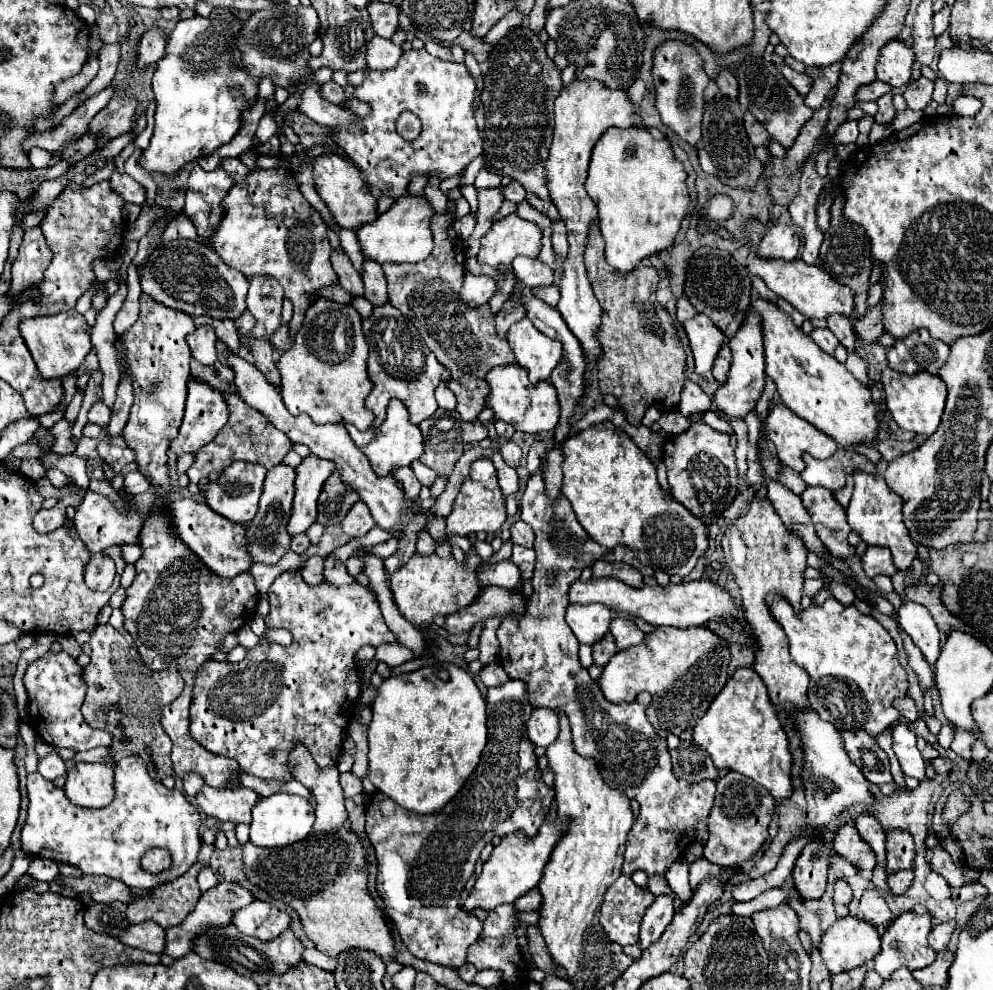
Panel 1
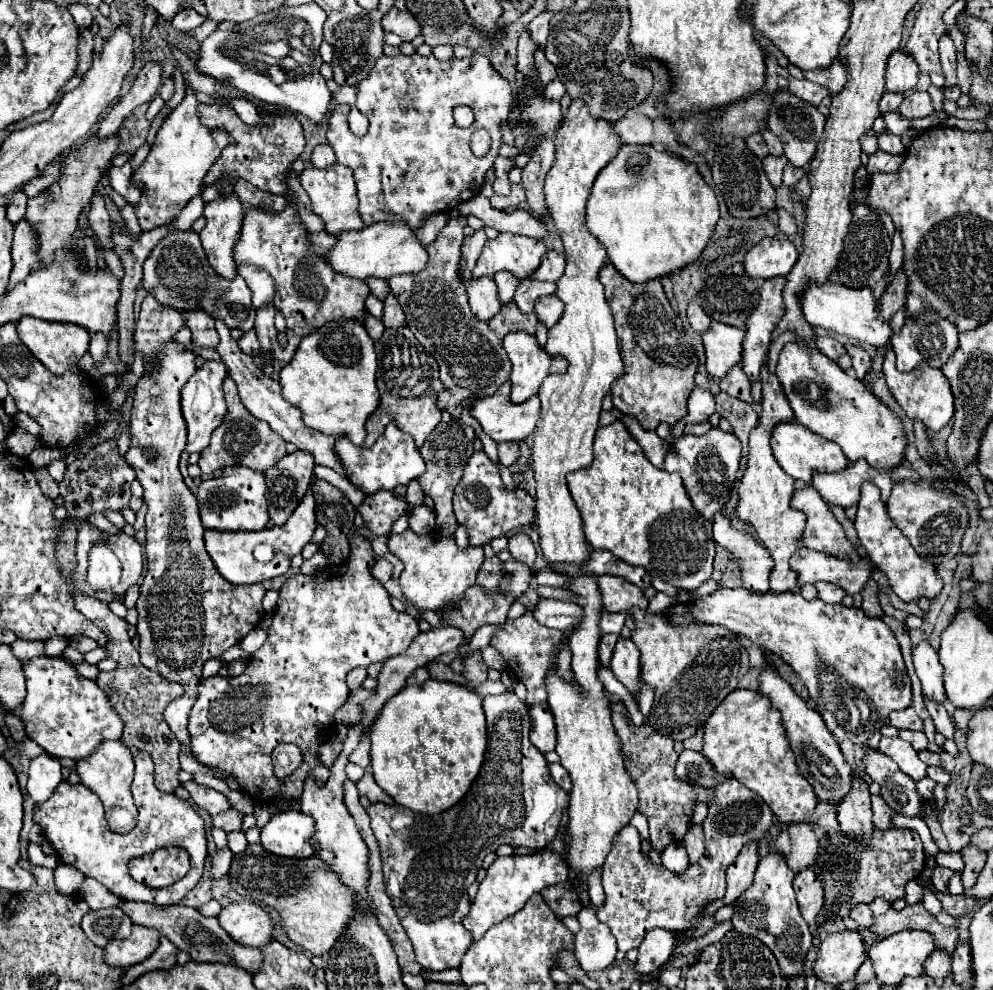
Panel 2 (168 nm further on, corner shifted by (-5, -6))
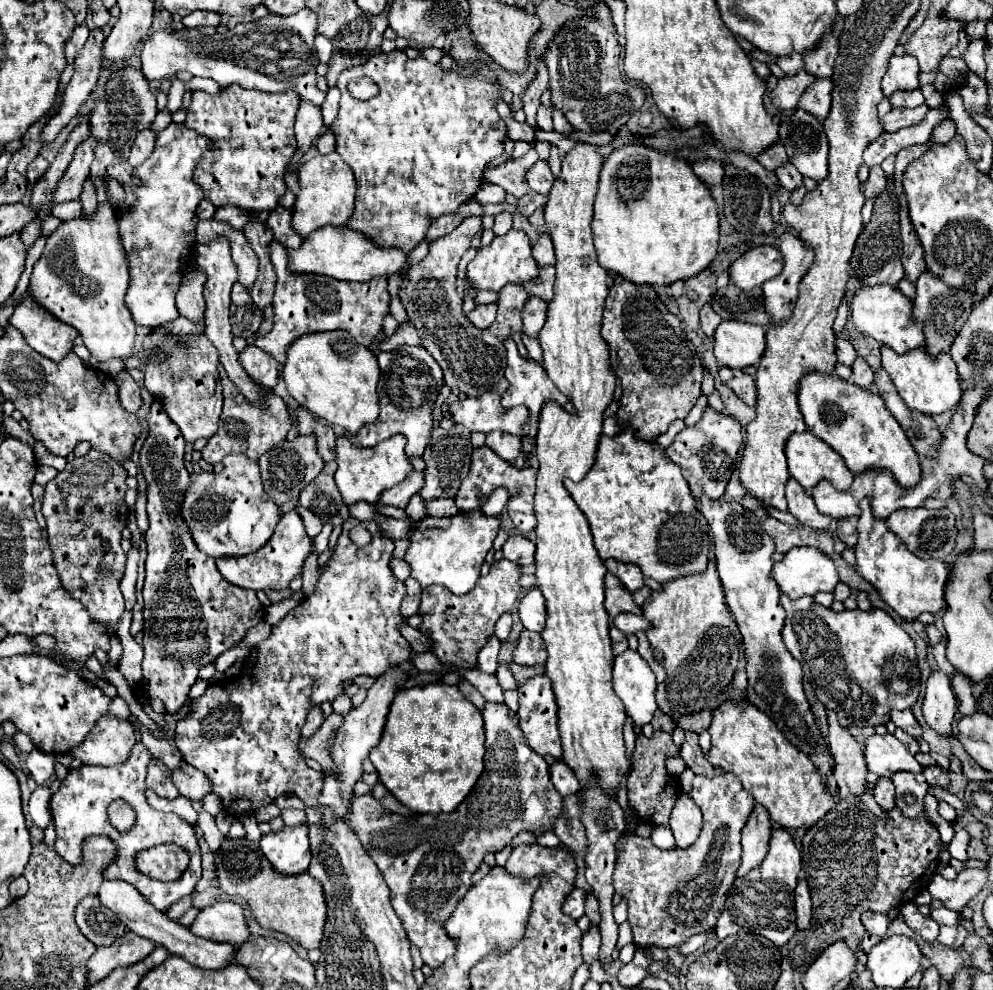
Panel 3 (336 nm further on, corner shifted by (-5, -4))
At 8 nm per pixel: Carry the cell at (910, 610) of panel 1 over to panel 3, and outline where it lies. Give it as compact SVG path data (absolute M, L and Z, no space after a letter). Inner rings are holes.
M936 670L926 682L926 696L924 696L924 706L922 714L926 724L938 734L938 736L950 736L952 734L952 722L954 714L958 710L958 700L956 694L952 692L950 678Z

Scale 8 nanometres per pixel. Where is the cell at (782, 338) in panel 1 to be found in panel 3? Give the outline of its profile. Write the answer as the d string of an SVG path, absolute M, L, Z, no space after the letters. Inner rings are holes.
M812 372L800 380L798 400L808 430L834 448L852 474L862 474L870 468L890 470L902 488L914 488L922 480L916 450L878 394L862 390L852 382L844 382L834 374Z

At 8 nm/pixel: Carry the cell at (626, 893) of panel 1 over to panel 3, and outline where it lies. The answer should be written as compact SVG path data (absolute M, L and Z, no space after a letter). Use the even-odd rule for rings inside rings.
M726 772L716 778L696 776L692 782L690 798L698 798L698 808L704 814L702 832L696 844L692 844L692 848L684 848L684 850L672 848L672 852L664 852L656 848L650 838L640 838L636 834L622 836L616 844L618 862L614 872L614 890L628 902L628 920L632 926L634 942L640 946L650 944L658 948L672 948L672 946L680 946L694 934L712 930L716 926L718 916L724 910L728 890L736 880L736 868L742 856L742 852L738 852L740 830L744 828L754 808L752 794L744 792L744 786L740 786L740 780L736 780L736 776Z

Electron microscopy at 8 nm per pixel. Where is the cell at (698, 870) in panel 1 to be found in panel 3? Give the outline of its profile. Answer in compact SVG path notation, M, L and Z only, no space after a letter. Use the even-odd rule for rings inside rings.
M680 794L680 800L676 800L676 808L672 808L670 816L670 828L678 848L688 848L700 836L702 812L688 794Z

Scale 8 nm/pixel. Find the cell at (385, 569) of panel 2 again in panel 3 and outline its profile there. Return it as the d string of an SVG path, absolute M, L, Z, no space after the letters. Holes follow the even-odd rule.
M394 558L390 566L392 566L392 572L394 572L394 576L396 576L398 580L402 580L402 582L404 582L404 580L410 576L410 568L408 568L408 562Z

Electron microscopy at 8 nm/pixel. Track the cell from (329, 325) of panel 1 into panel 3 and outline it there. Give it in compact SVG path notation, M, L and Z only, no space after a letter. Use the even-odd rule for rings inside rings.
M334 330L304 334L290 344L286 356L282 376L290 396L300 406L330 424L342 426L350 434L356 434L364 424L376 422L380 412L376 394L380 366L376 356L348 332Z

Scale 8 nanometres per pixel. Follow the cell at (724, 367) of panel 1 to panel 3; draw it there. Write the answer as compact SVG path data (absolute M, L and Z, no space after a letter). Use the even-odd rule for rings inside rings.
M744 372L736 374L728 386L736 392L738 398L742 398L748 406L756 406L756 384L754 384L754 376L748 376Z

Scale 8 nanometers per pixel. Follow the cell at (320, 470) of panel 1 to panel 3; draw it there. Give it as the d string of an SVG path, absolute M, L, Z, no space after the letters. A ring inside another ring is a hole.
M296 510L282 516L274 536L268 540L264 548L254 552L252 556L240 556L240 558L220 558L216 560L220 574L230 584L236 584L240 588L250 588L254 592L258 590L284 590L290 586L290 582L302 574L302 564L310 554L310 538L306 536L302 518Z

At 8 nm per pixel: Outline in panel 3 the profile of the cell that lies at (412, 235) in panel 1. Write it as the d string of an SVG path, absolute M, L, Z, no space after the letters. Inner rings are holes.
M324 226L304 238L298 250L288 250L288 270L292 274L322 274L346 282L368 282L376 276L390 276L406 264L406 254L398 248L378 248L370 238L346 226Z

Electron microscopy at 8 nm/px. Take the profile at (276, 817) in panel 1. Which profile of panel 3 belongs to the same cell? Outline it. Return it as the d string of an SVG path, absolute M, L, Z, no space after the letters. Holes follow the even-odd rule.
M286 826L282 832L270 832L262 836L260 848L272 868L284 876L296 876L308 870L312 856L308 826Z

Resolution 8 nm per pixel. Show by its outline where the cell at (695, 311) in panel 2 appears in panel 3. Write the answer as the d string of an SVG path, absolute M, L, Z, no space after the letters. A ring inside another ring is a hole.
M710 304L702 306L702 310L700 310L700 326L702 326L702 332L704 332L708 338L714 336L714 330L718 328L720 322L722 322L722 318L712 310Z

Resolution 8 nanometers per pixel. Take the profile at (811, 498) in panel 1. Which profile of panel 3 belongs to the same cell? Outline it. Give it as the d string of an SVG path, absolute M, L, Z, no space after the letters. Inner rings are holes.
M790 478L788 486L786 486L786 500L788 500L788 512L804 526L810 528L828 528L832 518L824 516L818 512L814 500L804 492L804 488Z

